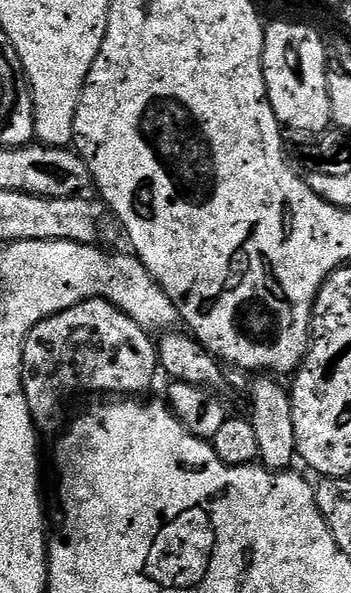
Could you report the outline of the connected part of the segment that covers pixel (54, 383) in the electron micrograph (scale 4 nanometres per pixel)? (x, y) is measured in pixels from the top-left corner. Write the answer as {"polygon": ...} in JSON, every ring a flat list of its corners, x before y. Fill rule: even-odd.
{"polygon":[[94,299,94,300,83,300,82,302,78,302,78,306,70,306,70,310,62,310,58,314,54,314,50,318,46,318,42,322,38,322,34,326,34,330,30,330,30,334,26,338,26,342,24,343,24,353,22,354,22,386,24,387,24,393,26,394,26,398,28,399,28,405,30,406,30,414,32,415,32,420,35,422,37,429,41,433,44,432,52,432,55,430,56,427,60,424,60,419,64,416,64,400,68,400,71,398,71,396,76,396,79,394,79,392,108,392,104,394,111,394,113,397,116,398,136,398,139,397,141,394,147,393,144,392,147,390,148,387,152,384,152,379,155,378,156,372,158,373,158,344,155,339,151,340,149,333,144,329,144,327,141,326,138,322,134,322,134,318,130,318,125,314,124,311,122,311,121,308,115,308,114,305,110,303,109,300,102,300,102,299]]}

